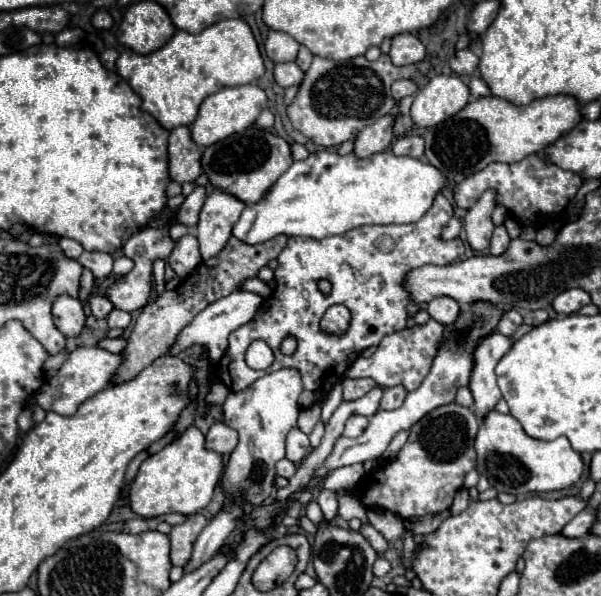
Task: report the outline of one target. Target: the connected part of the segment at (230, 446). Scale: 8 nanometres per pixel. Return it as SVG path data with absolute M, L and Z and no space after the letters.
M215 422L207 432L207 448L223 456L229 456L235 450L237 442L237 432L229 428L225 422Z

